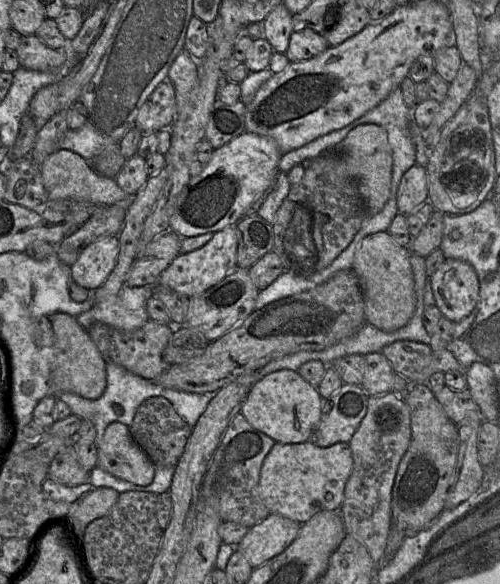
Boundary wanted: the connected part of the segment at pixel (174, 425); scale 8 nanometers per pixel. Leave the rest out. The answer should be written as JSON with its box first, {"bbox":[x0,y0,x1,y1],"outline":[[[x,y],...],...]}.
{"bbox":[130,396,193,467],"outline":[[[162,396],[144,400],[137,408],[130,432],[154,464],[175,467],[182,456],[193,428],[175,411],[173,405]]]}

